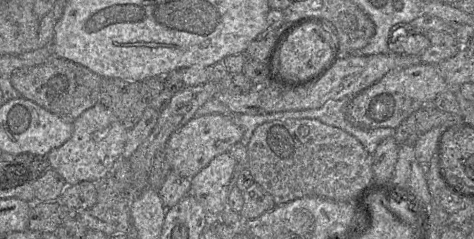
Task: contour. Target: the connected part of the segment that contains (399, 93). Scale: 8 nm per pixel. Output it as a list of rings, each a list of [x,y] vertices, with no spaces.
[[[420,63],[394,69],[349,101],[346,119],[363,130],[382,127],[397,129],[412,113],[426,105],[432,105],[434,99],[448,88],[450,86],[441,76],[437,65]]]

